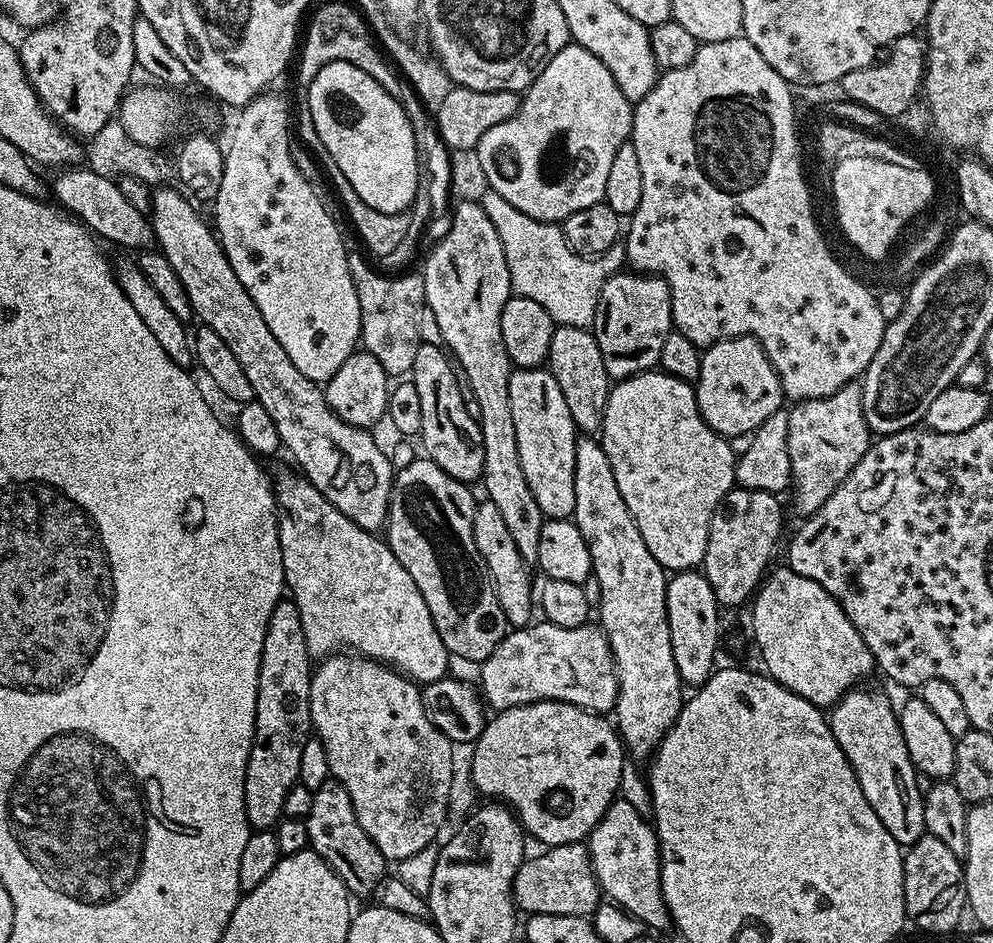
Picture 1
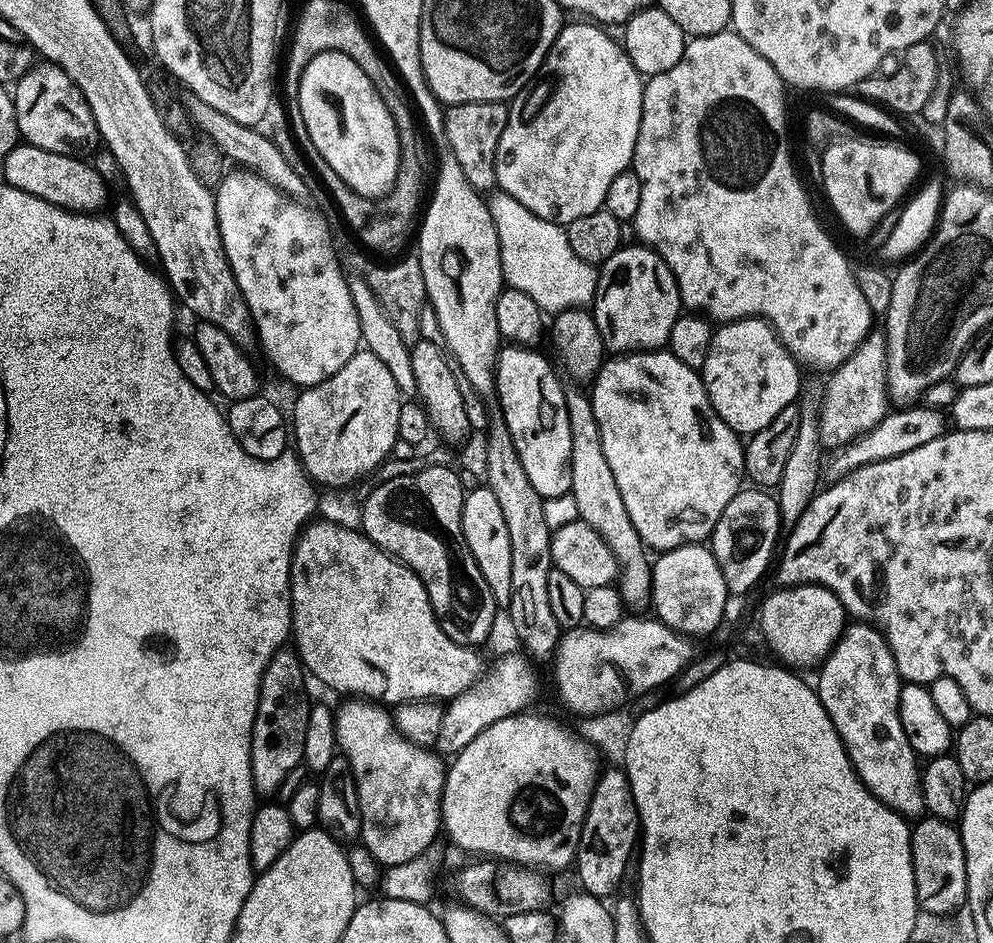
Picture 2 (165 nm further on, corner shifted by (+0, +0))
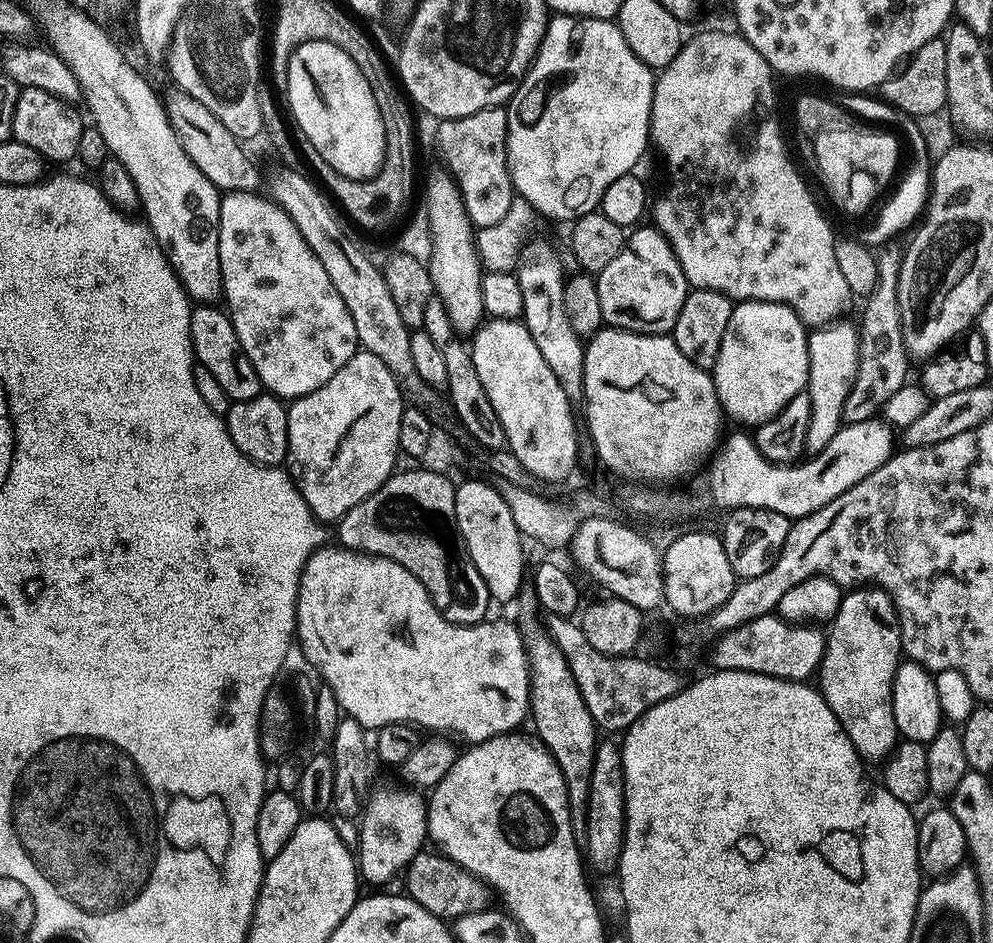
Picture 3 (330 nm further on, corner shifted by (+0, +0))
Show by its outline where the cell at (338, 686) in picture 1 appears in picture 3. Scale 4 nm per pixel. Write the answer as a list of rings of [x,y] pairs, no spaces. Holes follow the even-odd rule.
[[[416,790],[408,792],[388,792],[374,797],[369,804],[367,801],[362,816],[364,824],[359,825],[358,845],[358,876],[363,883],[365,880],[368,884],[384,886],[388,880],[399,877],[429,839],[425,797]]]

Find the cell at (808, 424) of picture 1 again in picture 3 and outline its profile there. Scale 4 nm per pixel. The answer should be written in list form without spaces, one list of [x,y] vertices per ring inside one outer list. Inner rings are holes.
[[[889,242],[879,249],[876,265],[878,266],[878,282],[871,296],[867,297],[864,318],[858,322],[860,334],[860,361],[854,386],[844,407],[844,424],[857,424],[863,420],[871,420],[883,409],[888,399],[906,384],[909,379],[908,348],[904,345],[902,318],[898,306],[898,278],[900,277],[900,261],[902,248],[898,243]]]

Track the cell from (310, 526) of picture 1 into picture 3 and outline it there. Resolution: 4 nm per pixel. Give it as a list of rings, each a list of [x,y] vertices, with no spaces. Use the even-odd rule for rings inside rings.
[[[321,546],[312,553],[300,575],[300,585],[296,595],[296,636],[298,644],[304,647],[304,656],[320,671],[325,685],[333,691],[345,717],[357,720],[365,730],[385,728],[387,724],[415,725],[417,729],[429,728],[429,733],[446,734],[453,732],[456,736],[468,740],[469,745],[480,744],[495,736],[512,734],[517,731],[520,723],[527,721],[530,716],[530,673],[528,652],[525,648],[524,637],[515,623],[503,624],[496,620],[493,624],[481,622],[479,624],[455,624],[447,620],[436,608],[435,602],[430,598],[426,586],[410,574],[398,562],[387,560],[384,556],[369,556],[363,552],[354,552],[343,546],[328,548]]]

